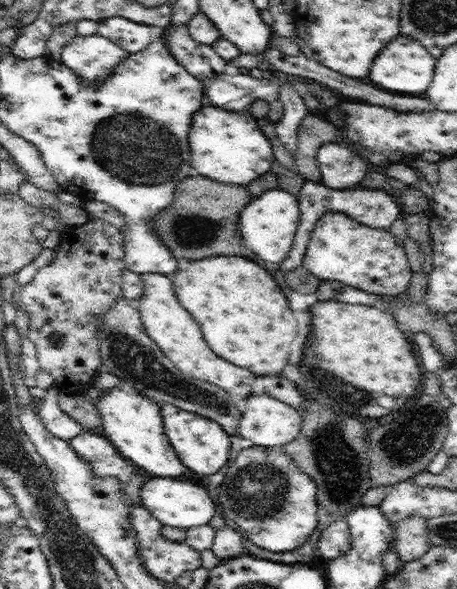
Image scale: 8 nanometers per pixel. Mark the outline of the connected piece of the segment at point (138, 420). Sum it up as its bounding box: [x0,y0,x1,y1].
[95,387,190,477]

